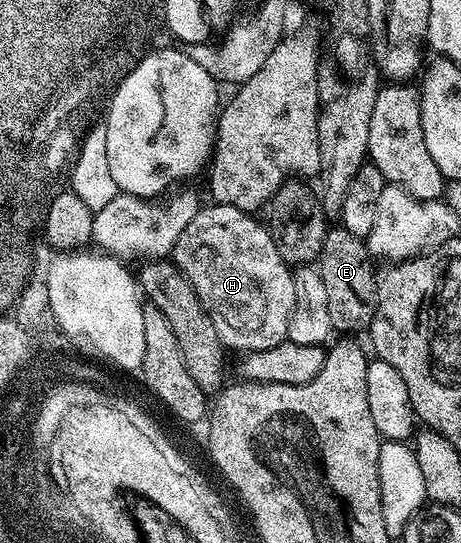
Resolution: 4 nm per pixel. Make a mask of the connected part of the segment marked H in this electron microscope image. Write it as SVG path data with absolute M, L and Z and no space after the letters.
M210 202L202 206L191 219L191 225L183 229L183 237L174 245L172 262L191 281L206 313L215 325L222 344L226 348L248 353L278 347L289 338L289 326L295 309L294 272L279 257L279 249L273 240L272 230L265 227L250 212L240 211L231 205Z

